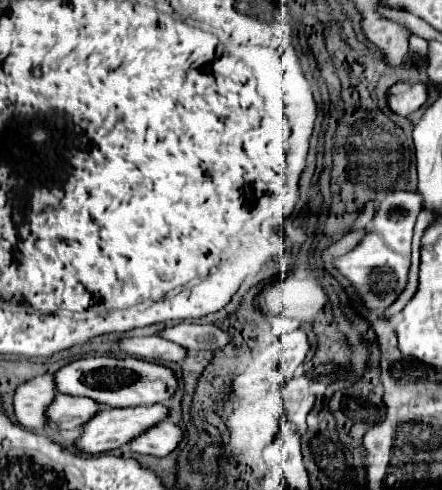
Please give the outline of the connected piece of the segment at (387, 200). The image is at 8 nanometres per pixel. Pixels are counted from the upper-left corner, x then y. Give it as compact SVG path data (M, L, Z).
M390 191L380 201L380 209L374 217L374 227L362 239L362 243L334 263L348 277L368 309L386 309L406 287L408 267L410 267L410 243L414 221L422 211L422 197L408 191Z

